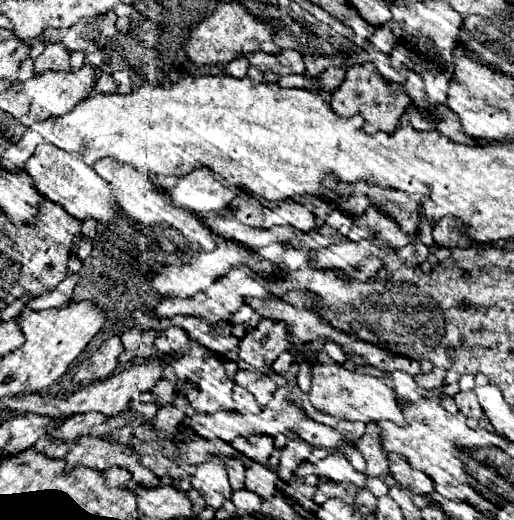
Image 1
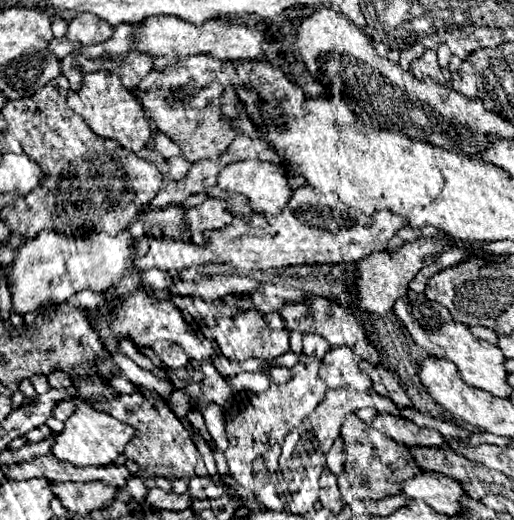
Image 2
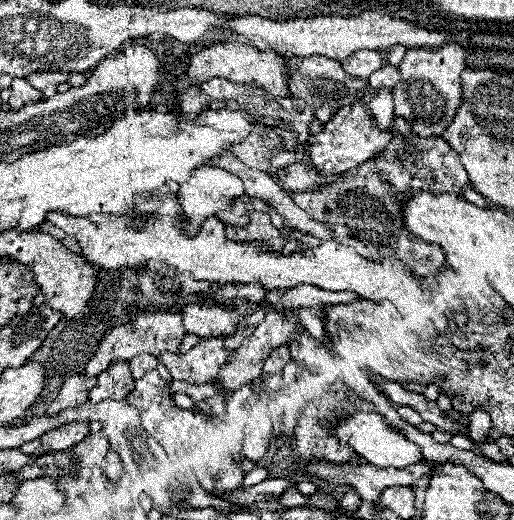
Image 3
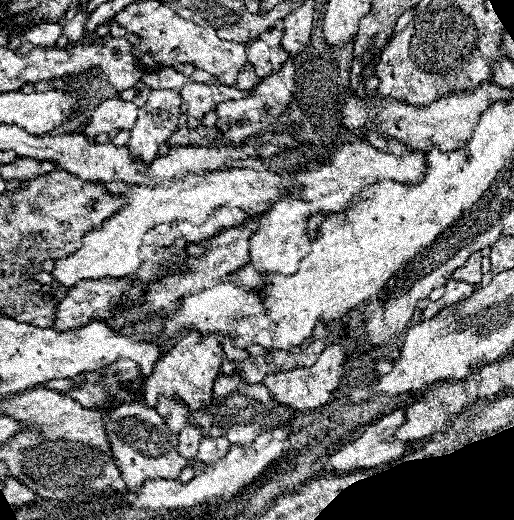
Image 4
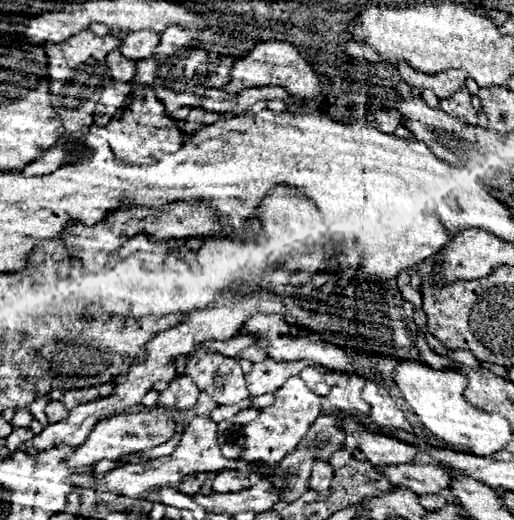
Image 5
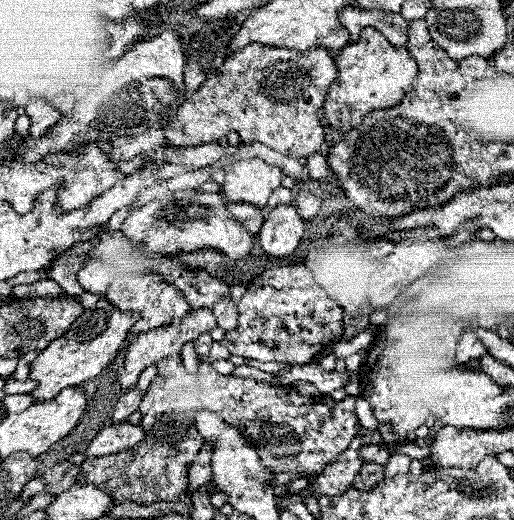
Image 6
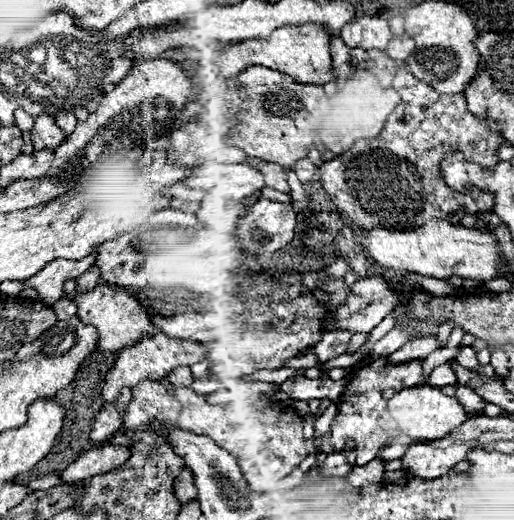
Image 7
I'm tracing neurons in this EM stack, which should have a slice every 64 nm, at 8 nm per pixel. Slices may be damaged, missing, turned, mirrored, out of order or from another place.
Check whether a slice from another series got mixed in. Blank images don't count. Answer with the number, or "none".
none

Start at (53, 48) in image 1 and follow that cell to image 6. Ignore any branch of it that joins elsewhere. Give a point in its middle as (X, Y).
(43, 115)

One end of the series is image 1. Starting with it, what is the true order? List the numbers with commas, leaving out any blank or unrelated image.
1, 5, 4, 3, 2, 7, 6

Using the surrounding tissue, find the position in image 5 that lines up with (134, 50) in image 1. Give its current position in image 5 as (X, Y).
(378, 92)

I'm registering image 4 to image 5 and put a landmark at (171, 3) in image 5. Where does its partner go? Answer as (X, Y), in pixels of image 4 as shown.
(254, 475)

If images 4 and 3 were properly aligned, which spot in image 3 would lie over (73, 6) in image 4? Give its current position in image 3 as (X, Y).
(276, 516)

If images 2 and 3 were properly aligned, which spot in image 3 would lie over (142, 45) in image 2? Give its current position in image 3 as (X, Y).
(309, 76)

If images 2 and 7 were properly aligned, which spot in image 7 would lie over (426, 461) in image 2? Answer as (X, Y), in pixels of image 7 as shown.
(86, 492)

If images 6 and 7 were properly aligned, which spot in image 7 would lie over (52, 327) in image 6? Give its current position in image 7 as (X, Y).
(19, 334)

